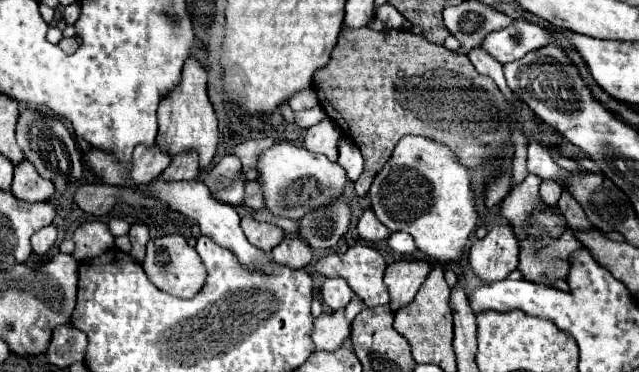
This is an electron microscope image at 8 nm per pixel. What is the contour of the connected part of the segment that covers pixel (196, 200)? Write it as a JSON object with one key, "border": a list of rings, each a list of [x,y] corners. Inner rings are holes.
{"border":[[[159,177],[157,181],[145,185],[145,189],[151,191],[151,193],[155,193],[155,197],[159,197],[159,199],[161,199],[163,203],[167,203],[171,209],[175,209],[175,211],[179,211],[179,213],[195,219],[195,221],[199,223],[199,227],[201,227],[201,233],[207,235],[207,237],[211,237],[219,247],[231,251],[245,269],[267,273],[267,269],[271,267],[269,255],[267,255],[265,251],[255,249],[255,247],[247,241],[247,237],[243,235],[243,231],[241,231],[241,227],[239,227],[239,215],[237,215],[235,207],[217,201],[217,199],[209,193],[209,189],[207,189],[205,183],[195,181],[195,179],[193,179],[193,181],[167,183],[167,181],[163,181],[163,179]]]}

